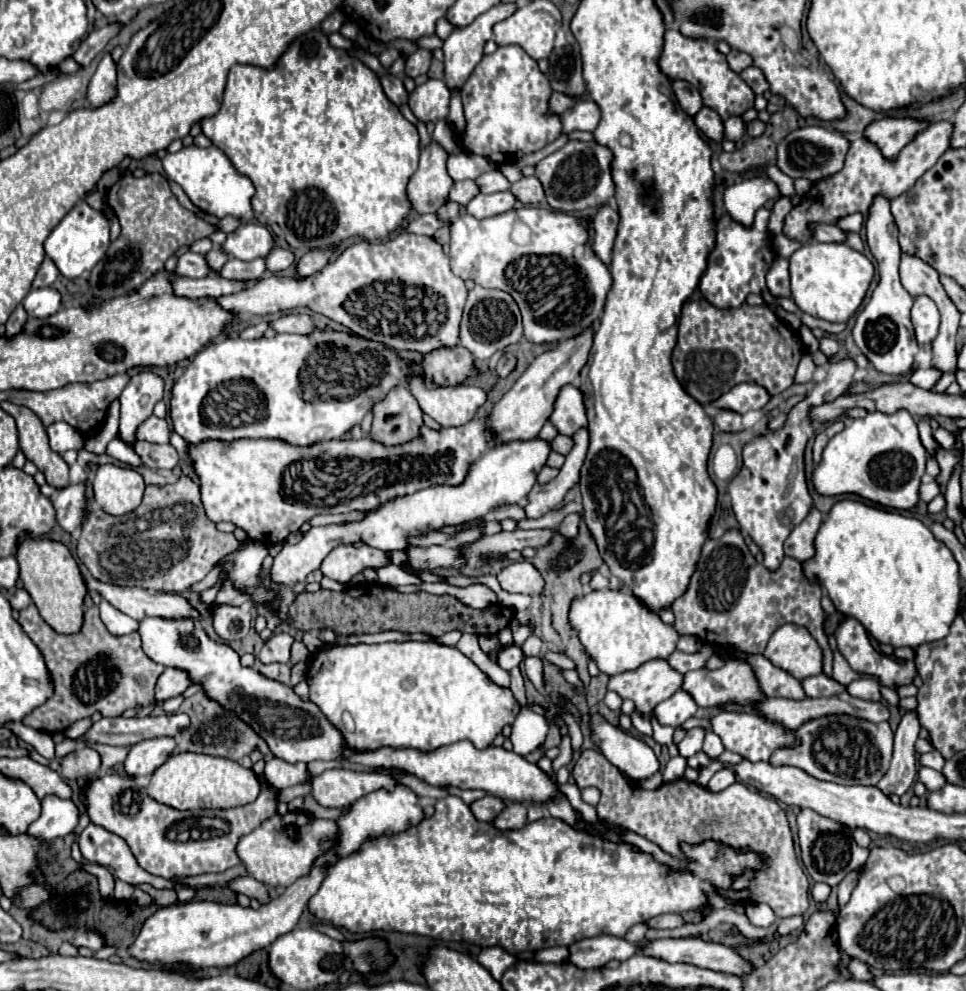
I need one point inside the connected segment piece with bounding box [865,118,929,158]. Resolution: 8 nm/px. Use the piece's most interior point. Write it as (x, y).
(890, 134)

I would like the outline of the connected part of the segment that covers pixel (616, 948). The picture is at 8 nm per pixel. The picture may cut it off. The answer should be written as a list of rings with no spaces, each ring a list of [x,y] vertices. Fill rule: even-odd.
[[[615,936],[583,938],[569,946],[569,962],[579,968],[601,968],[611,960],[627,960],[637,952],[637,946]]]

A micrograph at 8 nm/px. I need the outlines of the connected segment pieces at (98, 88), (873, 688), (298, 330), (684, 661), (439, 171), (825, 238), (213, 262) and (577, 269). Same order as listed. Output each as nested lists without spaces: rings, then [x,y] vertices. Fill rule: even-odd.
[[[105,54],[97,66],[97,72],[93,74],[89,88],[87,88],[87,100],[91,106],[101,106],[109,102],[117,92],[117,72],[115,72],[115,62],[111,54]]]
[[[859,678],[859,680],[853,680],[849,686],[847,686],[847,692],[851,696],[857,696],[861,700],[881,700],[881,692],[879,692],[879,684],[873,680],[873,678]]]
[[[285,314],[271,322],[275,332],[293,332],[293,334],[305,334],[315,328],[313,320],[307,314]]]
[[[703,646],[701,652],[697,654],[683,654],[679,650],[675,650],[669,658],[667,658],[667,664],[677,670],[679,674],[685,674],[689,670],[697,670],[705,664],[705,660],[711,656],[711,646]]]
[[[435,140],[421,150],[417,172],[411,176],[407,192],[413,210],[419,214],[437,212],[449,200],[453,178],[447,174],[447,152]]]
[[[815,224],[815,240],[817,242],[845,242],[845,232],[839,226],[829,224]]]
[[[213,248],[213,250],[207,252],[205,260],[207,260],[207,264],[209,264],[209,268],[213,272],[219,272],[221,270],[221,264],[225,264],[227,256],[225,256],[225,252],[221,252],[221,248]]]
[[[535,206],[513,208],[485,220],[461,214],[451,222],[449,258],[451,270],[459,278],[513,296],[523,316],[525,338],[531,344],[557,344],[591,328],[599,322],[611,288],[609,266],[595,256],[581,220]],[[517,222],[527,228],[527,240],[517,242],[513,238]],[[549,304],[551,310],[545,310]]]

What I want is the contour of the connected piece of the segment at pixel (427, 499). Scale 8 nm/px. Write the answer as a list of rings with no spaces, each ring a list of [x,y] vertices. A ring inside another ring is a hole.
[[[539,438],[525,444],[499,444],[497,448],[489,448],[483,456],[479,456],[469,466],[465,480],[457,486],[429,486],[413,494],[395,496],[375,510],[369,510],[361,520],[347,520],[311,528],[297,544],[285,544],[283,550],[275,556],[271,578],[275,584],[297,584],[303,582],[309,572],[317,570],[325,556],[341,544],[363,542],[379,550],[405,550],[409,546],[409,540],[415,536],[421,536],[425,532],[439,532],[445,526],[463,526],[479,520],[479,516],[483,518],[489,510],[495,510],[499,506],[519,504],[535,486],[537,474],[545,466],[549,452],[551,446]]]

